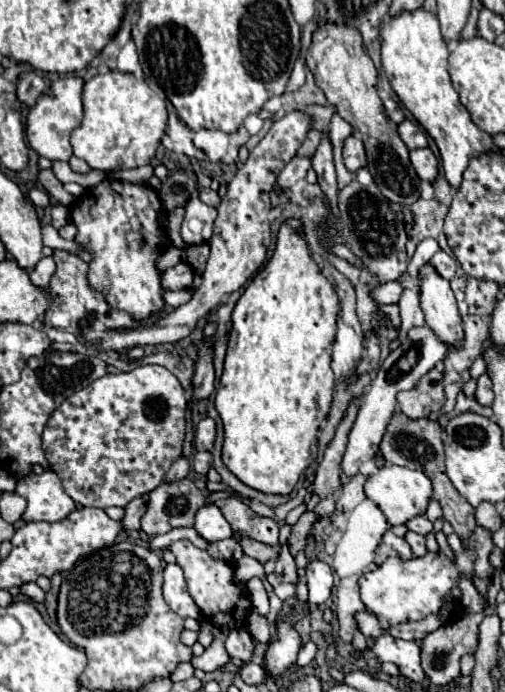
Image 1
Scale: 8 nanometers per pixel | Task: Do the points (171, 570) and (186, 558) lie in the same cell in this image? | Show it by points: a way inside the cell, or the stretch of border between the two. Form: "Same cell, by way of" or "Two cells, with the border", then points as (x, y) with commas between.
Two cells, with the border (176, 563), (182, 568), (185, 577), (185, 582), (188, 588), (188, 593), (196, 602), (196, 605), (198, 605), (200, 611), (202, 611), (203, 618)

